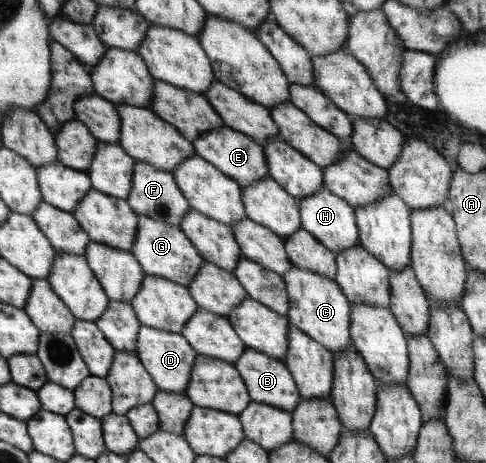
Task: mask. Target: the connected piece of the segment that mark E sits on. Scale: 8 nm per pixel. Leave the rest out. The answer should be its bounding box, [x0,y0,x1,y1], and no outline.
[191,126,268,188]

